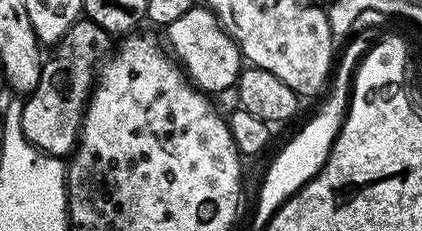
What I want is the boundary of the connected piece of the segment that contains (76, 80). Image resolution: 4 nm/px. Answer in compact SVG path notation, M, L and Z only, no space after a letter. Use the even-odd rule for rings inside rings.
M87 19L75 21L51 50L52 61L41 64L38 87L23 98L20 106L20 122L26 139L43 153L64 159L76 148L84 110L94 88L94 74L110 49L108 41L110 35L98 23Z

